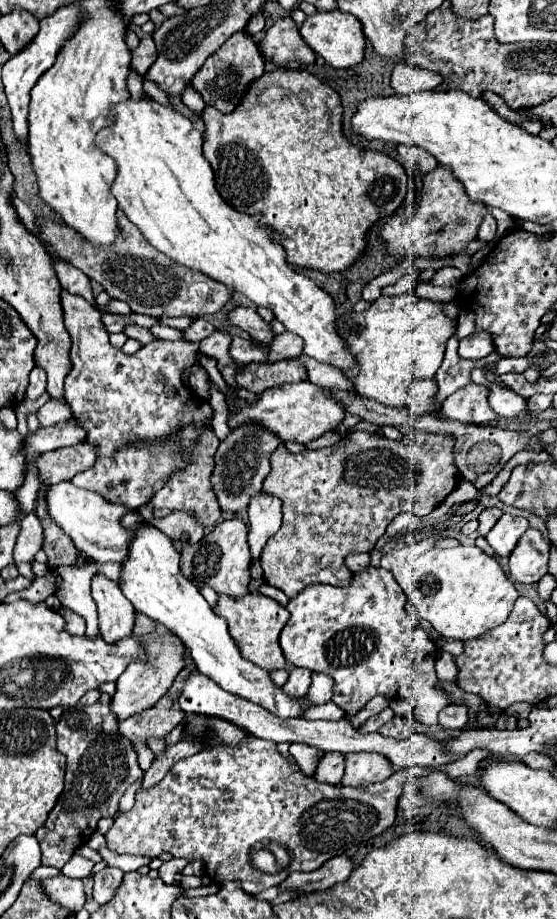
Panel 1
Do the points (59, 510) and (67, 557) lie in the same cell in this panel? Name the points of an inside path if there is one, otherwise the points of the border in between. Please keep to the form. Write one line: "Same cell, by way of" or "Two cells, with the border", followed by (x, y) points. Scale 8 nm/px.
Two cells, with the border (44, 487), (44, 498), (51, 519), (53, 519), (53, 521), (73, 540), (75, 547), (80, 552)

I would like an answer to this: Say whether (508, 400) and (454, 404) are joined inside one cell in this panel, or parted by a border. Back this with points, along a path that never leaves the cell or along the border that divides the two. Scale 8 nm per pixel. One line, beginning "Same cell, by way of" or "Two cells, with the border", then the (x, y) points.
Two cells, with the border (472, 382), (484, 385), (488, 389), (489, 405), (491, 406), (491, 409), (493, 409), (493, 411), (495, 411), (495, 413), (498, 415), (498, 419)

